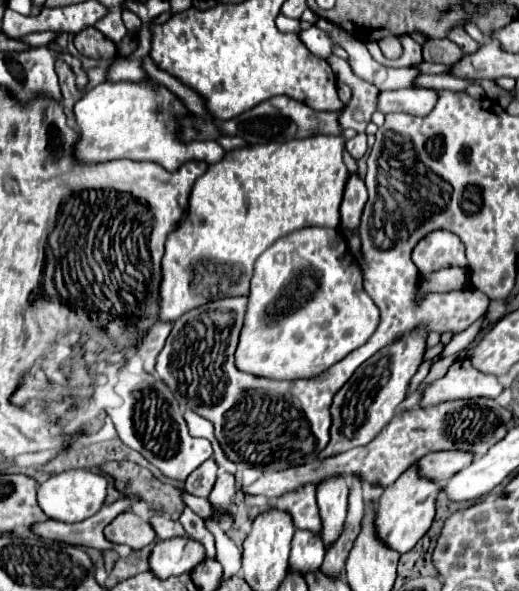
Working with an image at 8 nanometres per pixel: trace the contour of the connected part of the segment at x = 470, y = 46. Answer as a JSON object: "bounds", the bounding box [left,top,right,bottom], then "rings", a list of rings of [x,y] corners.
{"bounds":[448,27,480,55],"rings":[[[462,27],[452,29],[452,31],[450,31],[450,35],[448,35],[448,39],[450,39],[450,41],[454,41],[454,43],[456,43],[456,45],[466,53],[466,55],[476,53],[476,51],[478,51],[478,47],[480,47],[480,45],[478,45],[478,43],[476,43],[476,41],[474,41],[474,39],[472,39],[472,37],[462,29]]]}

